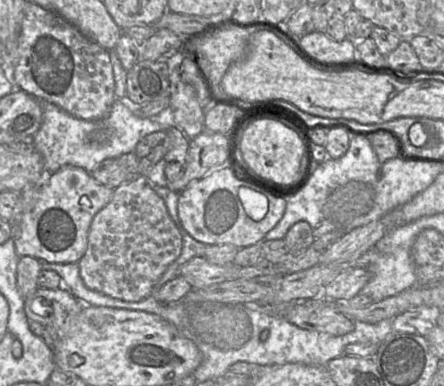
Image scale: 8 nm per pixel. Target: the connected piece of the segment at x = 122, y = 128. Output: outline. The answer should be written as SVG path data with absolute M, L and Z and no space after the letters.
M119 99L115 100L107 116L98 120L83 120L46 100L38 102L43 115L41 127L34 136L34 146L43 158L45 174L55 173L65 166L79 167L91 173L105 159L116 159L122 154L133 152L145 136L172 127L136 115L132 105Z

